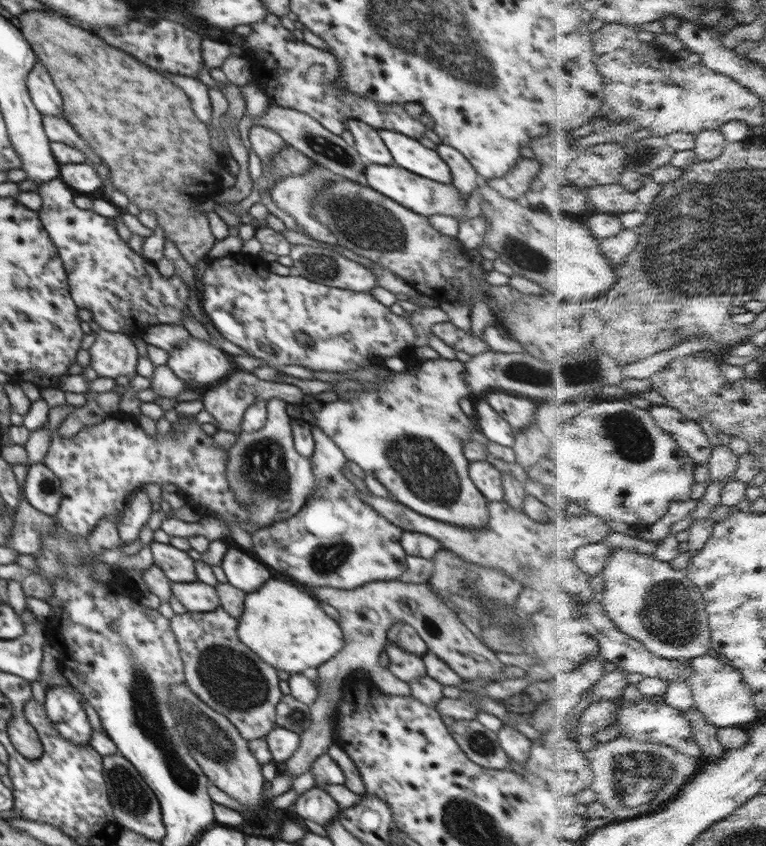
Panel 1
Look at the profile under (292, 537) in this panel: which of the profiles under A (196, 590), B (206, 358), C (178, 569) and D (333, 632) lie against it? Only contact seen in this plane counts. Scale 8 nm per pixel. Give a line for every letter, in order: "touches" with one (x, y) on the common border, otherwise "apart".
A: apart
B: apart
C: apart
D: touches (296, 583)

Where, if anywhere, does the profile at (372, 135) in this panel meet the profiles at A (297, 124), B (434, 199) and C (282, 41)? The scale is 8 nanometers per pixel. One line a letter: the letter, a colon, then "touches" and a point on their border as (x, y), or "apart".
A: touches (359, 153)
B: touches (379, 164)
C: touches (364, 122)

